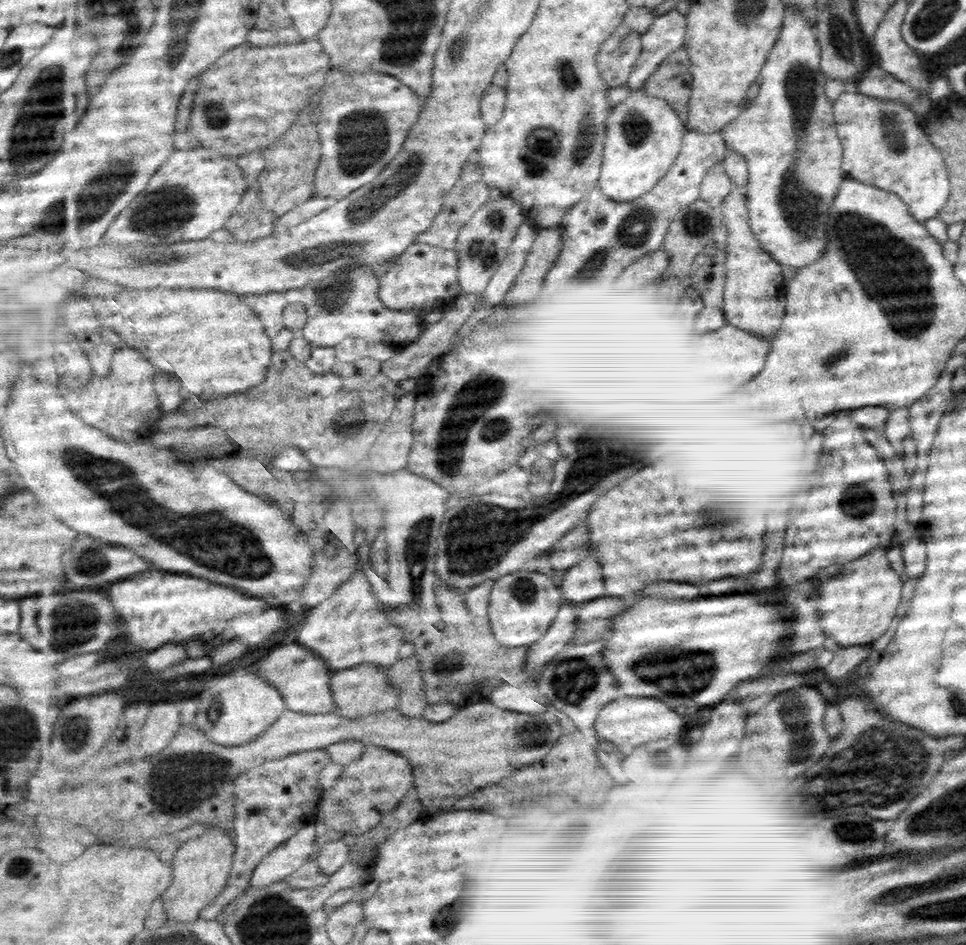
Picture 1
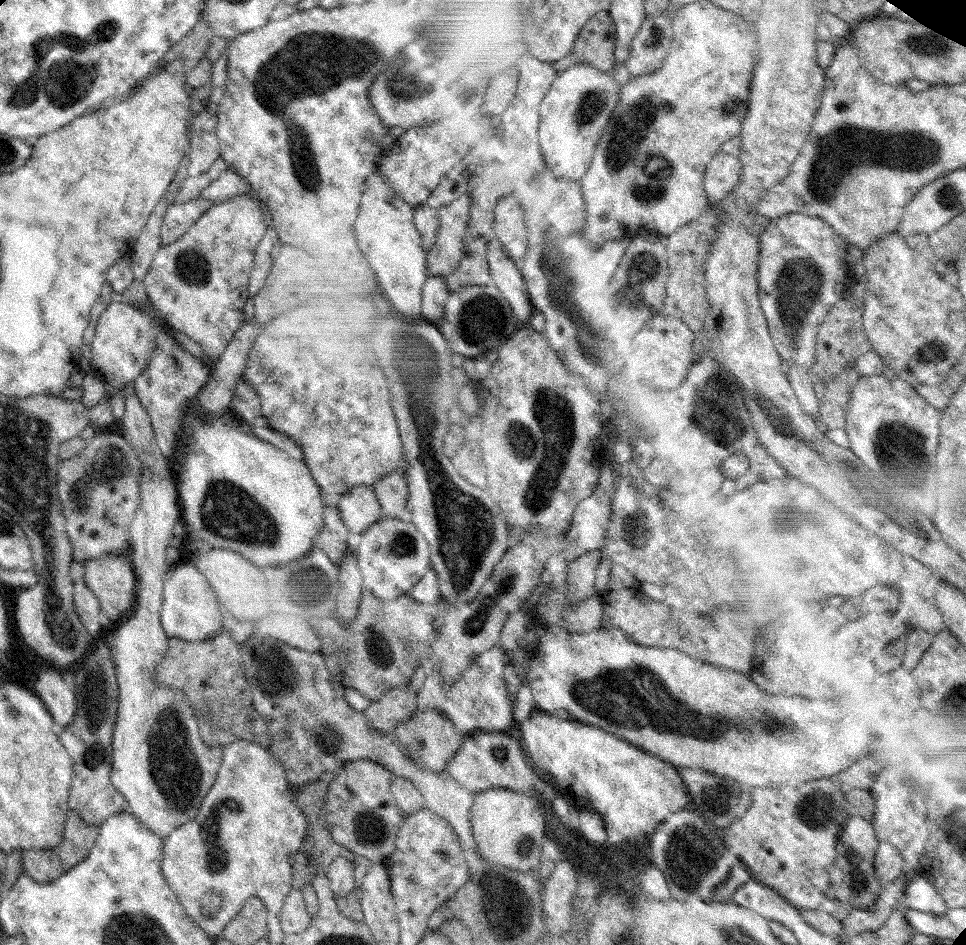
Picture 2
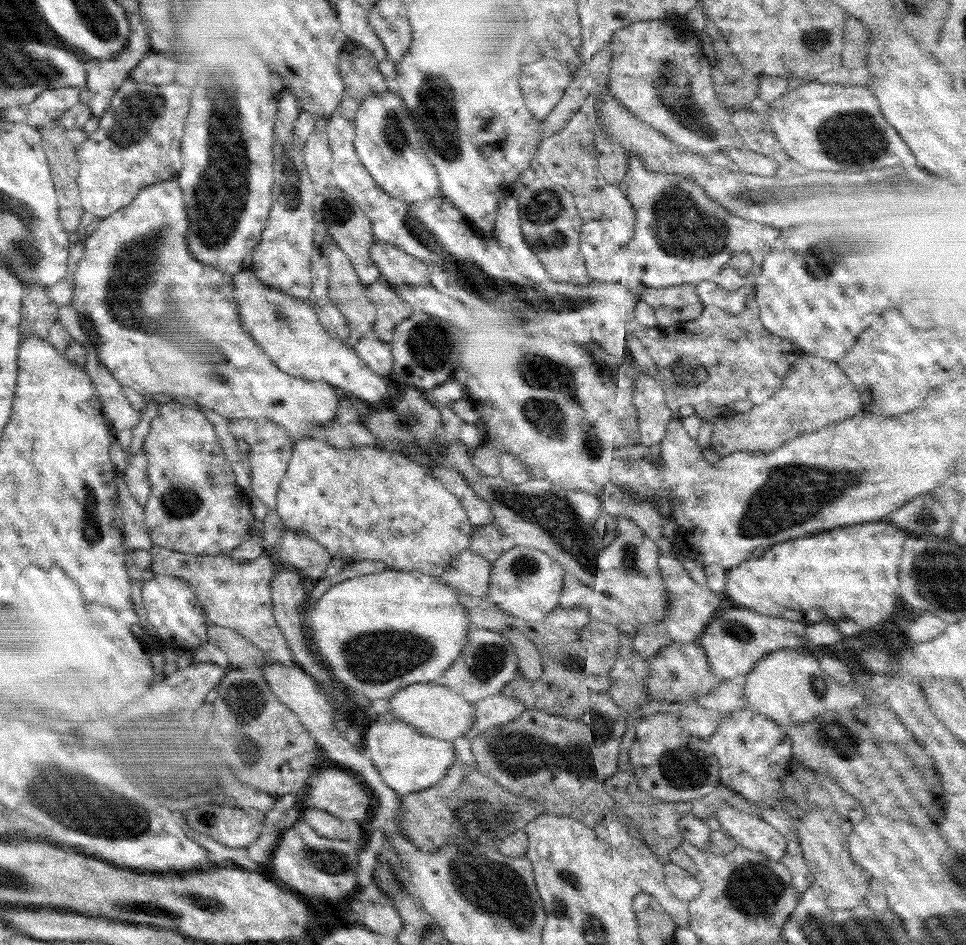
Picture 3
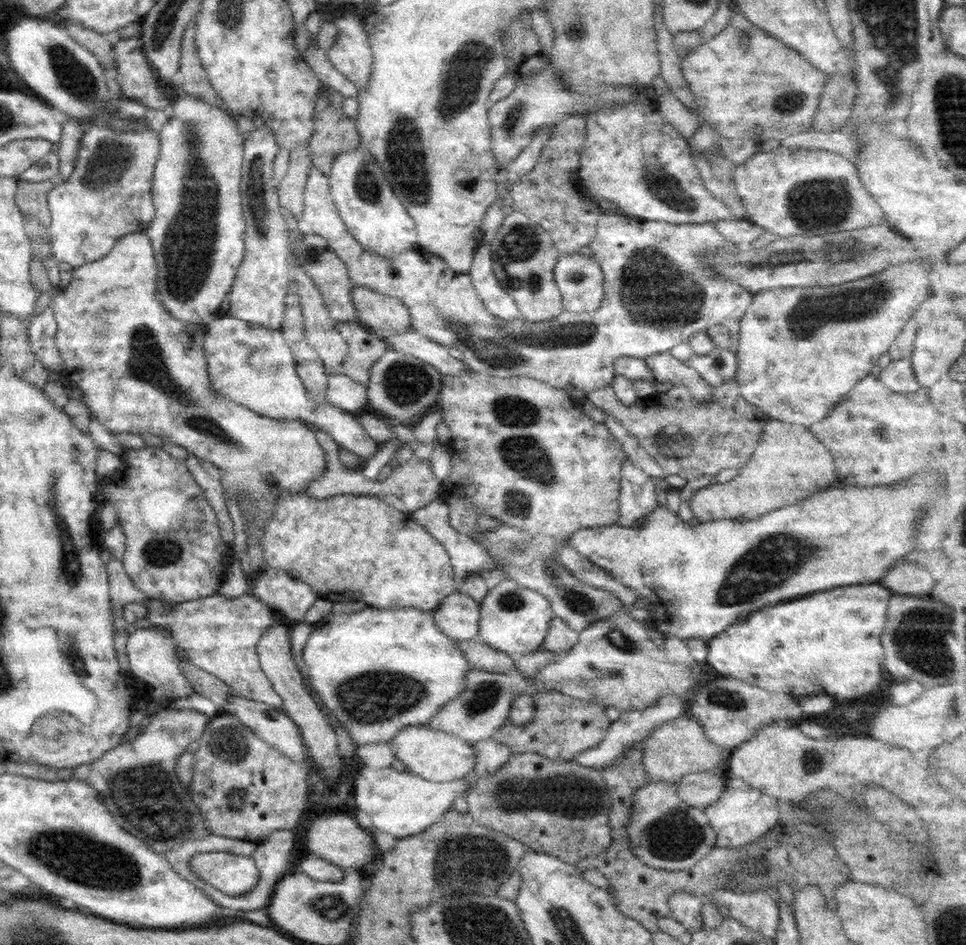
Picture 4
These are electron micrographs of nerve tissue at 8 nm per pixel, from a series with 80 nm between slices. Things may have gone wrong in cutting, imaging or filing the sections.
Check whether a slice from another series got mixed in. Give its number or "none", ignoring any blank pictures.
none

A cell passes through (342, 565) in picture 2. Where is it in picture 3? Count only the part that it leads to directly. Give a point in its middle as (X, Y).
(531, 661)

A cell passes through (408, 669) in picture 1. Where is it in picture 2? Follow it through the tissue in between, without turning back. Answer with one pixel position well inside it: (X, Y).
(399, 704)

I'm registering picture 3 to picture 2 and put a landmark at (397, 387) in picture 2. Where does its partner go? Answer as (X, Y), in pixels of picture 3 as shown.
(414, 453)

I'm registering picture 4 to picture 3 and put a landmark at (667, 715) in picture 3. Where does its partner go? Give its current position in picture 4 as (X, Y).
(656, 785)

